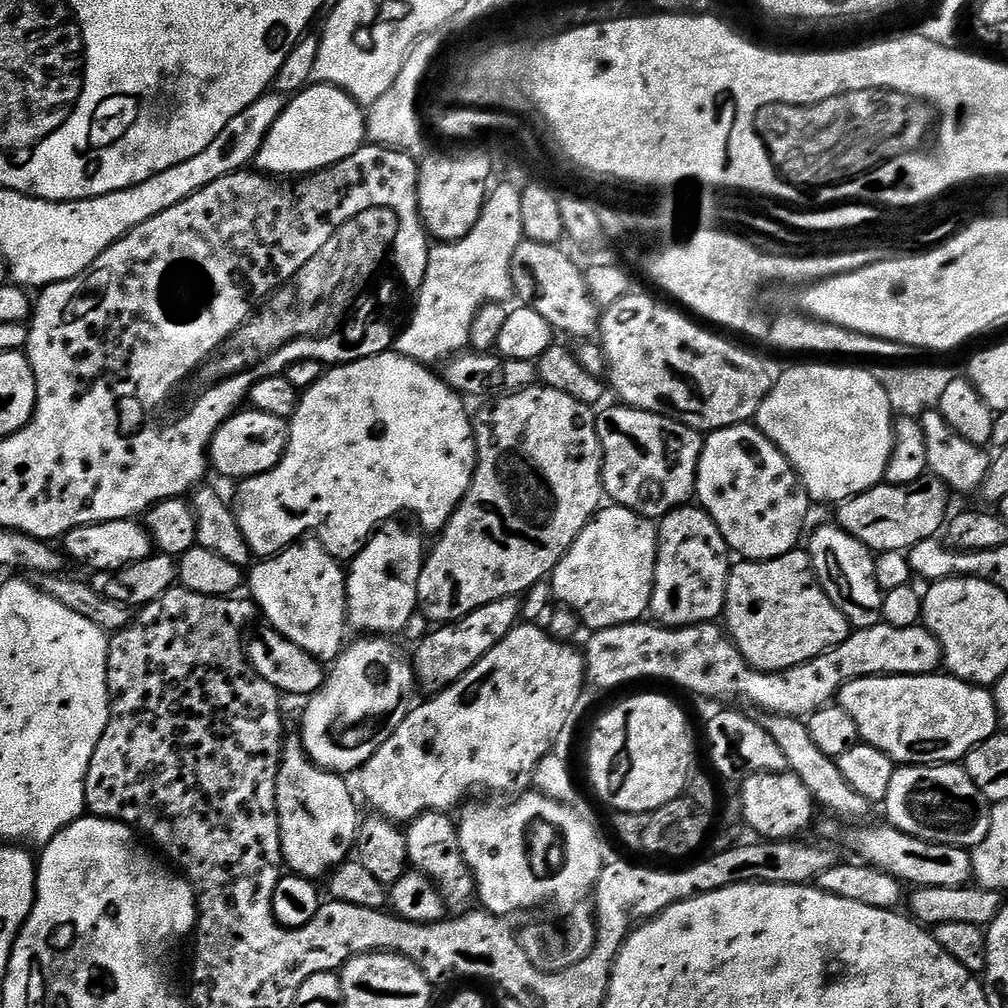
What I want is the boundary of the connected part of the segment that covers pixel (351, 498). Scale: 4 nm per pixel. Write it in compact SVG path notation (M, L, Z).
M389 350L377 356L355 360L349 364L337 364L329 367L321 380L314 382L309 388L303 389L300 404L288 425L288 449L278 462L278 466L274 466L274 470L270 470L266 474L258 474L250 477L249 480L239 481L237 487L240 489L236 492L236 504L234 500L236 521L250 546L253 557L277 556L301 538L315 534L327 552L341 562L350 562L363 550L368 539L372 537L372 533L377 531L378 526L399 517L396 515L400 511L413 512L420 519L421 526L419 525L419 527L425 533L439 534L444 531L454 510L470 490L472 479L476 473L476 434L473 417L471 415L468 417L468 408L464 405L467 404L465 397L461 396L459 392L455 392L437 373L435 376L432 372L435 371L429 365L419 364L417 360L406 358L401 352Z

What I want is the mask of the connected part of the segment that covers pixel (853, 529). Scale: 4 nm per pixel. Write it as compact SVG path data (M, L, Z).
M925 475L911 486L882 483L857 496L852 496L835 509L835 523L846 534L858 538L872 553L908 552L918 542L939 537L949 519L950 489L936 476Z

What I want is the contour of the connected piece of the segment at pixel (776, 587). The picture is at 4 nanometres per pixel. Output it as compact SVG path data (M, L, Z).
M793 550L773 560L744 560L733 563L726 590L723 619L728 620L726 631L742 658L746 658L749 666L760 672L785 672L787 668L810 662L823 652L835 650L850 635L848 620L822 590L812 568L812 559L804 550Z

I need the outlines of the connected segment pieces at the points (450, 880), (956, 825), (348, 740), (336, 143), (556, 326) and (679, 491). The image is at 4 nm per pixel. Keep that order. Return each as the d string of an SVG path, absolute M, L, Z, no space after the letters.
M423 812L407 825L406 835L409 865L434 881L449 909L467 909L471 905L468 903L476 896L476 883L462 854L457 821L447 812Z
M959 763L897 767L894 778L890 778L890 794L882 804L883 807L888 807L887 823L908 836L916 836L930 844L945 844L971 850L980 845L986 834L990 834L992 804L982 794L982 790L974 786L974 782Z
M371 634L365 635L363 638L356 638L356 641L349 643L344 651L336 657L334 663L327 669L324 677L324 684L316 691L313 696L307 697L306 704L308 709L304 712L304 721L300 724L300 737L299 743L302 745L303 750L313 762L320 768L325 768L327 772L339 772L341 774L349 774L348 772L355 773L357 770L364 767L364 763L380 749L380 745L386 742L386 738L390 738L390 734L394 734L394 730L398 730L398 726L402 726L402 722L408 717L410 711L410 703L408 699L412 696L412 688L414 689L414 664L411 659L408 660L404 657L402 649L396 645L395 639L387 636L373 636Z
M312 84L285 103L284 113L278 118L278 122L274 122L270 134L266 134L254 164L261 173L273 178L303 178L350 158L350 154L364 147L365 143L366 112L357 100L332 84Z
M525 239L512 259L512 278L519 287L520 284L524 287L527 303L550 322L552 329L577 336L577 341L588 342L599 333L602 309L588 293L585 269L580 269L562 249L555 244L539 244Z
M615 406L601 411L596 418L596 429L604 451L604 495L613 505L628 508L640 516L663 518L675 508L685 507L696 491L696 471L704 436L694 428L687 428L679 420L659 416L646 410Z

